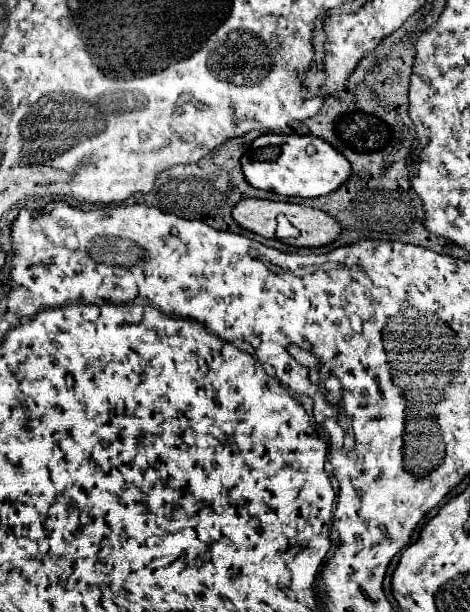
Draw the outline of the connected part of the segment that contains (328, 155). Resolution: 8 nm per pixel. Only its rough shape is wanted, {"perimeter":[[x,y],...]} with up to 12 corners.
{"perimeter":[[263,134],[245,180],[279,196],[337,190],[351,166],[325,140]]}

